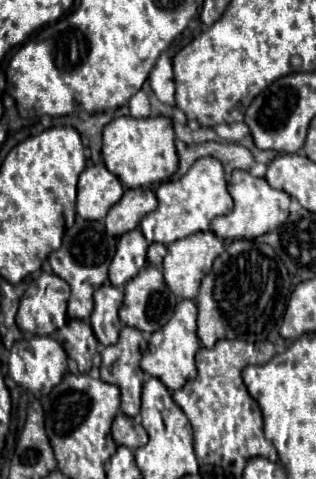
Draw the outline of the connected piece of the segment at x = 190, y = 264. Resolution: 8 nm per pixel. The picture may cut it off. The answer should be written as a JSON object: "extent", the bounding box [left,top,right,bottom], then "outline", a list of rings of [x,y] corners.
{"extent":[164,230,224,298],"outline":[[[212,230],[198,232],[198,234],[192,234],[188,238],[168,244],[164,280],[168,282],[168,288],[172,290],[172,294],[176,294],[178,298],[196,298],[200,290],[200,280],[208,274],[214,258],[222,252],[224,252],[224,242]]]}

